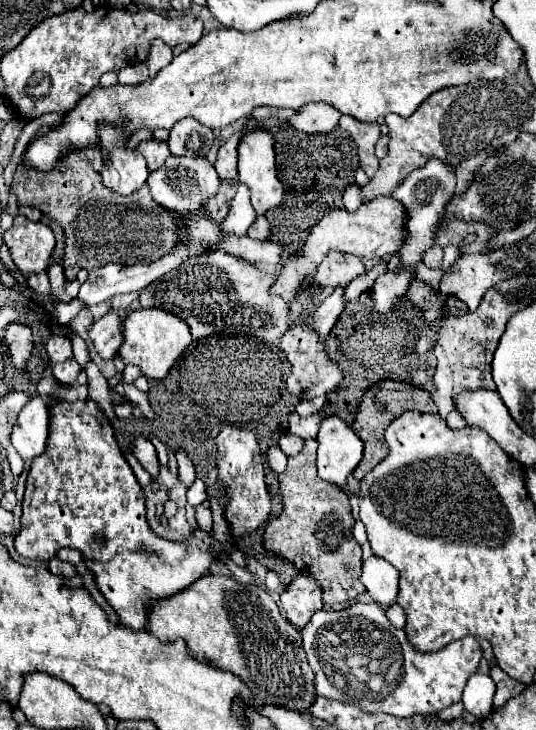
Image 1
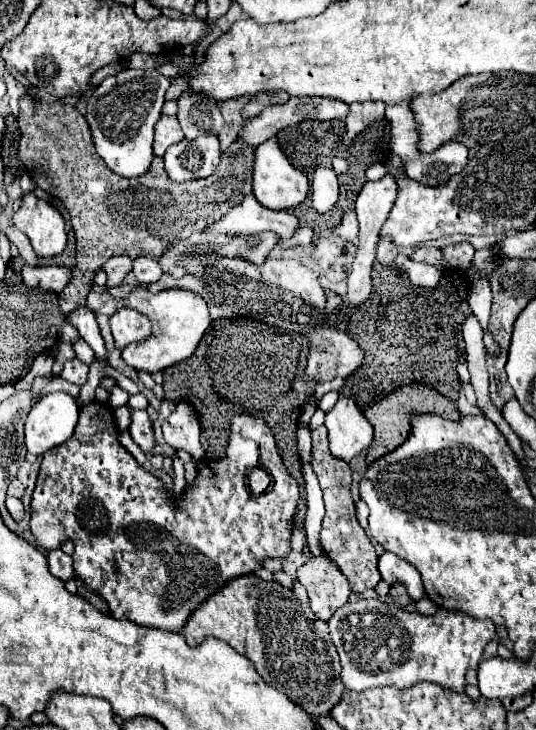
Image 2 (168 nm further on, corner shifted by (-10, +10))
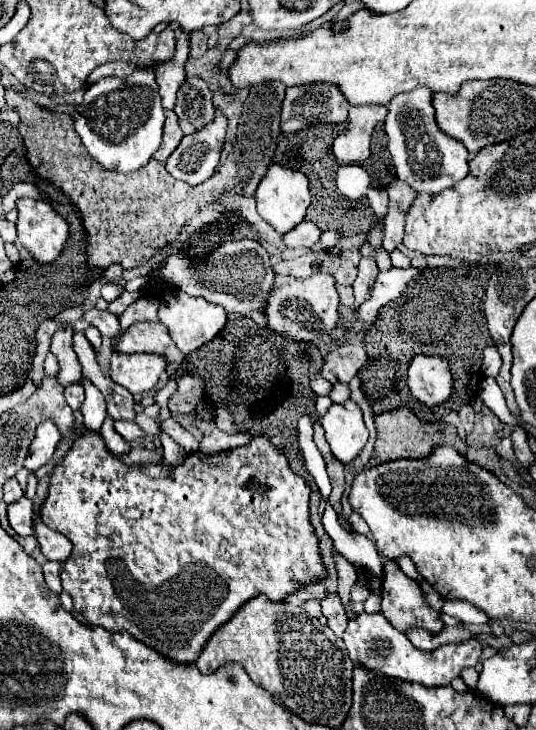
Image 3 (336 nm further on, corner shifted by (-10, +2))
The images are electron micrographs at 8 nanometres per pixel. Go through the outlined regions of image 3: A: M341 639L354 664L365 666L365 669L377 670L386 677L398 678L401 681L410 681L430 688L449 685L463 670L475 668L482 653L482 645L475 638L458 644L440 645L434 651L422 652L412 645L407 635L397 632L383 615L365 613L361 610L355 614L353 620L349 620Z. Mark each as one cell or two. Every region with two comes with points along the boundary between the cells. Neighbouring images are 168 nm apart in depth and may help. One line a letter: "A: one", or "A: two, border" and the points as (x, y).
A: one

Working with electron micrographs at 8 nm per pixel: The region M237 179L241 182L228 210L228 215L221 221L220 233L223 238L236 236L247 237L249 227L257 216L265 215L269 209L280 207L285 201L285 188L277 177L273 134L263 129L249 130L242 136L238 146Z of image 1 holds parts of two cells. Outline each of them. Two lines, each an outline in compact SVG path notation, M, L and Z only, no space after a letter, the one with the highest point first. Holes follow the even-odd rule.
M263 129L249 130L242 136L238 146L237 179L248 187L249 201L251 201L257 216L265 215L269 209L280 207L285 201L285 188L277 177L273 134Z
M244 184L238 186L238 190L228 210L228 215L221 221L220 233L223 238L236 236L239 238L247 237L249 227L257 219L251 201L249 201L249 190Z

